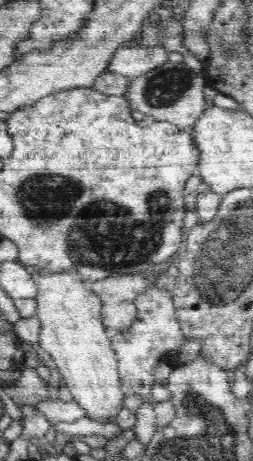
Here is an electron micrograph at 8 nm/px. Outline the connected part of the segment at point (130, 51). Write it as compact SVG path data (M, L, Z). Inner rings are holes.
M133 41L118 48L114 53L107 71L124 77L138 77L151 69L168 62L168 51L160 45L141 47Z

